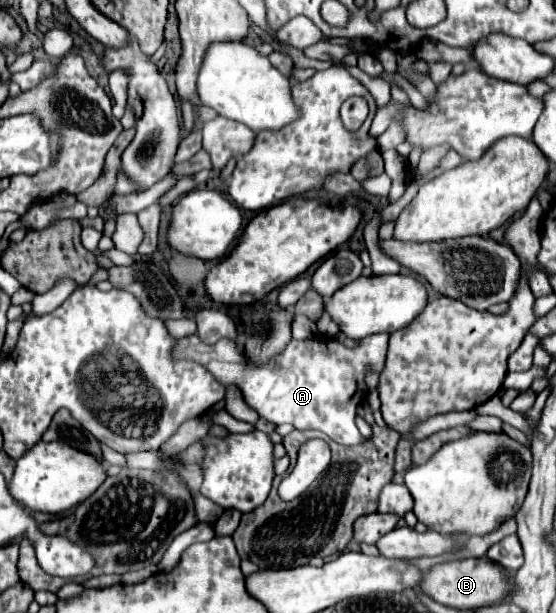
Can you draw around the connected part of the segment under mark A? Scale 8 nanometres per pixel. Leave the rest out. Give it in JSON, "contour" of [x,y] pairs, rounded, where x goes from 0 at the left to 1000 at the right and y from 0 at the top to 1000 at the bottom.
{"contour":[[[354,545],[333,548],[318,558],[318,571],[311,571],[311,584],[347,584],[347,591],[362,591],[362,597],[372,597],[376,607],[390,617],[390,623],[397,623],[401,630],[423,626],[433,639],[441,656],[466,672],[469,682],[491,688],[491,692],[527,692],[534,701],[577,701],[585,705],[595,718],[603,718],[606,724],[617,728],[635,728],[642,721],[653,721],[656,715],[646,708],[642,695],[638,695],[638,679],[642,679],[642,659],[649,659],[660,646],[660,626],[656,626],[656,607],[660,600],[667,604],[685,604],[692,594],[692,577],[696,577],[696,558],[700,558],[700,545],[671,545],[660,548],[656,555],[646,558],[642,568],[624,568],[613,558],[599,555],[599,551],[563,551],[563,555],[523,555],[520,564],[498,577],[495,584],[487,584],[487,591],[466,597],[455,594],[430,568],[419,555],[397,555],[387,564],[369,564],[369,558],[362,558],[354,551]]]}

